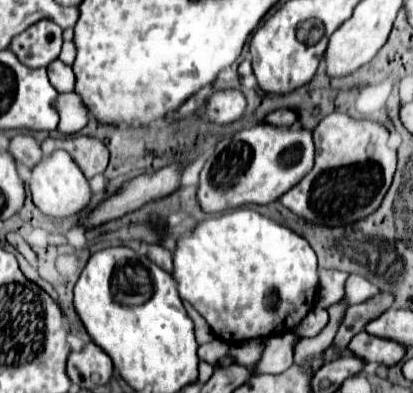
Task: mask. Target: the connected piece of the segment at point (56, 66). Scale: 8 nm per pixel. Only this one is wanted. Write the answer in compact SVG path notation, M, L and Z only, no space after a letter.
M53 60L49 66L47 66L47 72L49 72L49 80L53 84L53 88L63 94L63 92L73 92L75 90L75 74L73 74L73 68L63 64L61 60Z

